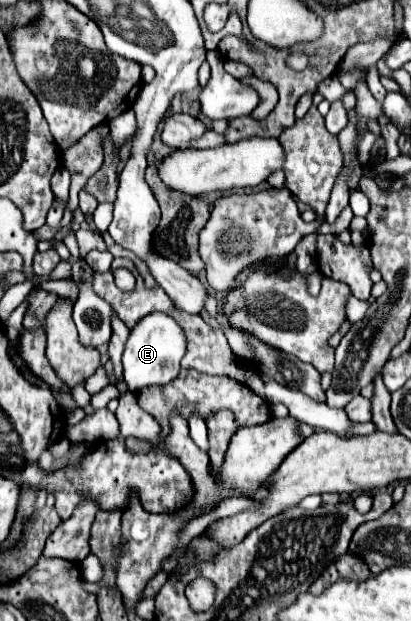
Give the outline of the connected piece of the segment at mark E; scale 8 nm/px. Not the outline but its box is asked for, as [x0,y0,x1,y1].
[123,313,185,393]

